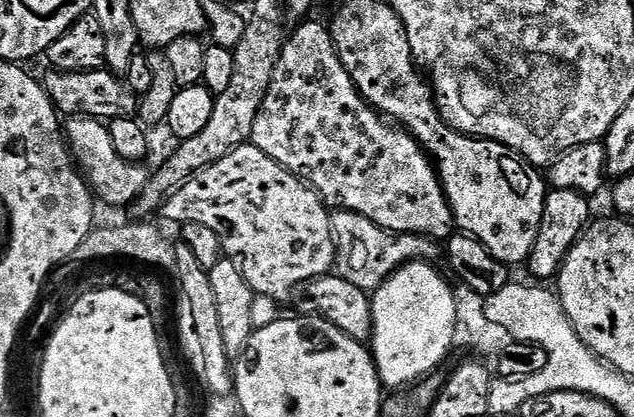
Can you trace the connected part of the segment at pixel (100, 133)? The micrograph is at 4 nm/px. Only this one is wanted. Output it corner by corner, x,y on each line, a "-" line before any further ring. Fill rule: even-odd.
72,117
66,123
66,142
71,150
75,166
81,175
84,176
87,184
92,189
93,196
104,203
109,203
112,207
124,207
134,204
136,199
147,185
150,176
149,169
144,168
140,163
131,163
122,157
114,149
114,141
110,141
108,127
99,119
89,119
87,117

